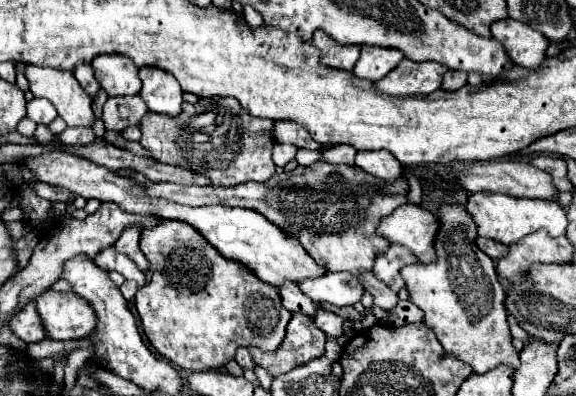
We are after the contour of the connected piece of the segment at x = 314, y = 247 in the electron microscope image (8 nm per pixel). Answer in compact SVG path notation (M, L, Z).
M317 160L309 166L297 166L293 172L273 174L267 182L245 182L233 188L213 188L213 186L181 186L173 182L149 184L147 194L167 198L177 204L203 206L203 204L225 204L251 208L263 214L269 222L277 224L285 234L297 236L307 254L325 270L351 272L361 278L363 272L371 272L373 260L389 246L387 240L375 234L379 220L391 214L397 206L407 202L409 186L397 180L389 190L403 190L403 194L387 194L385 184L377 182L373 176L363 172L359 166L329 164Z

